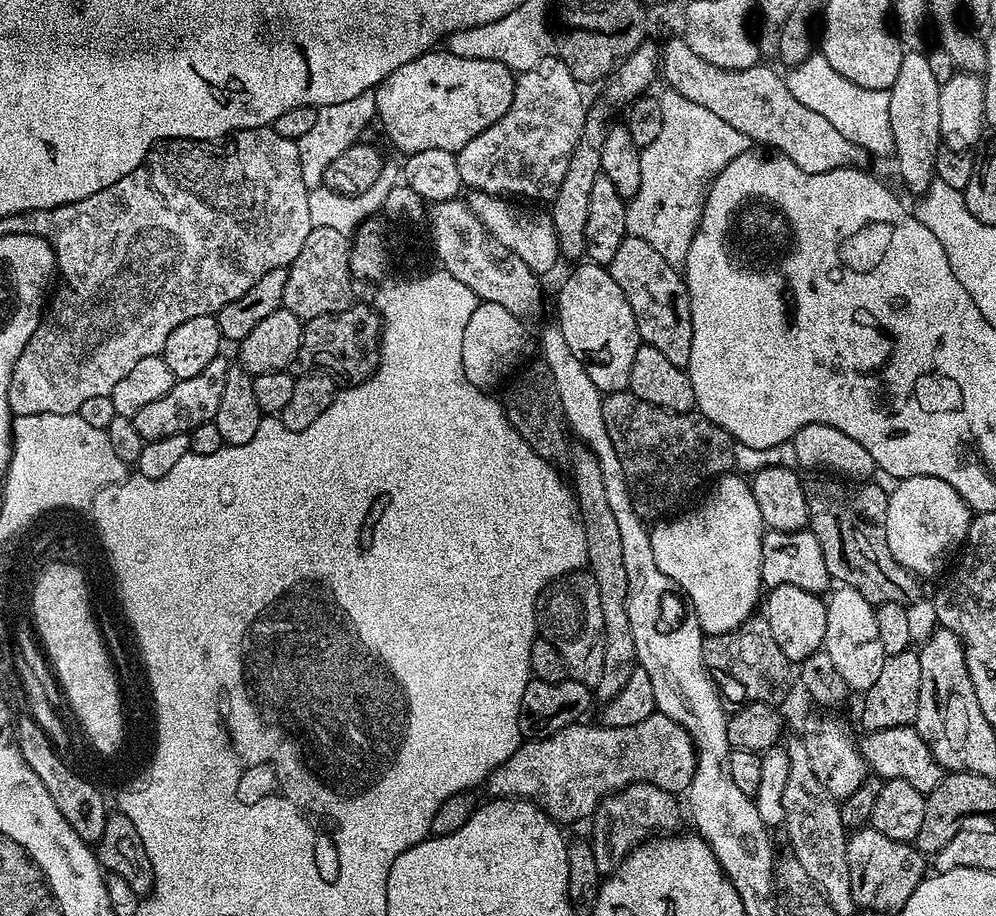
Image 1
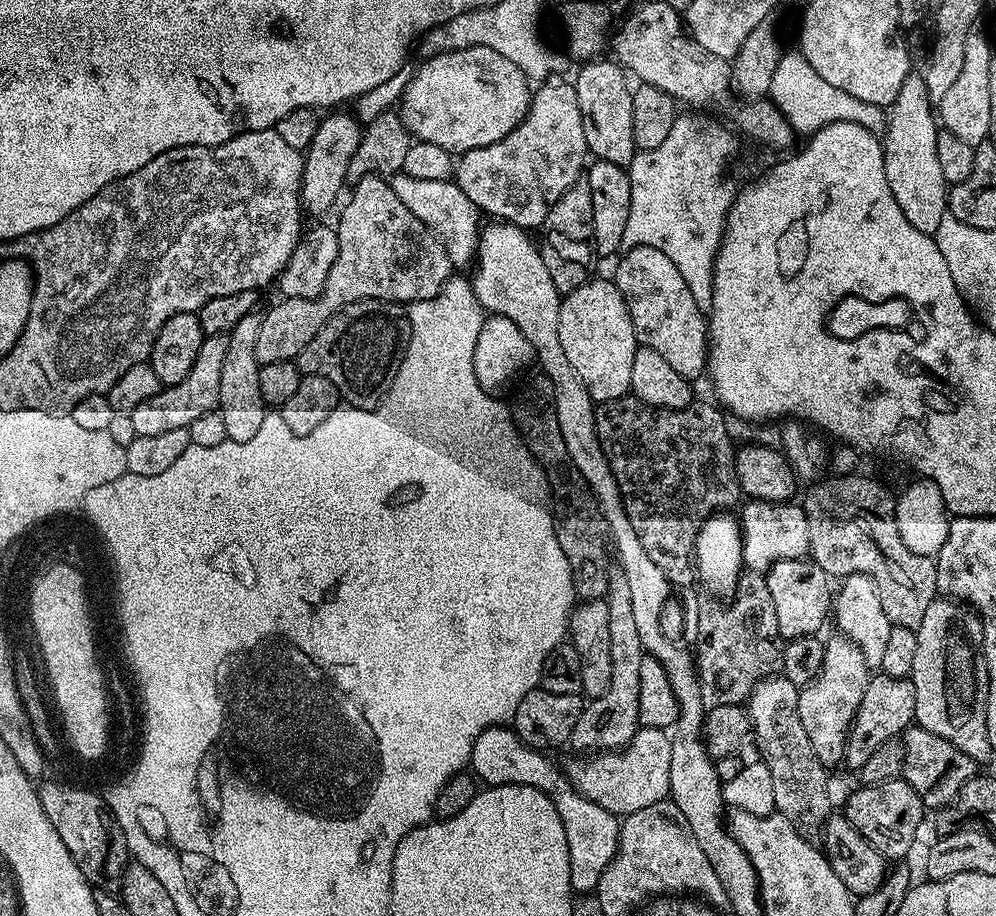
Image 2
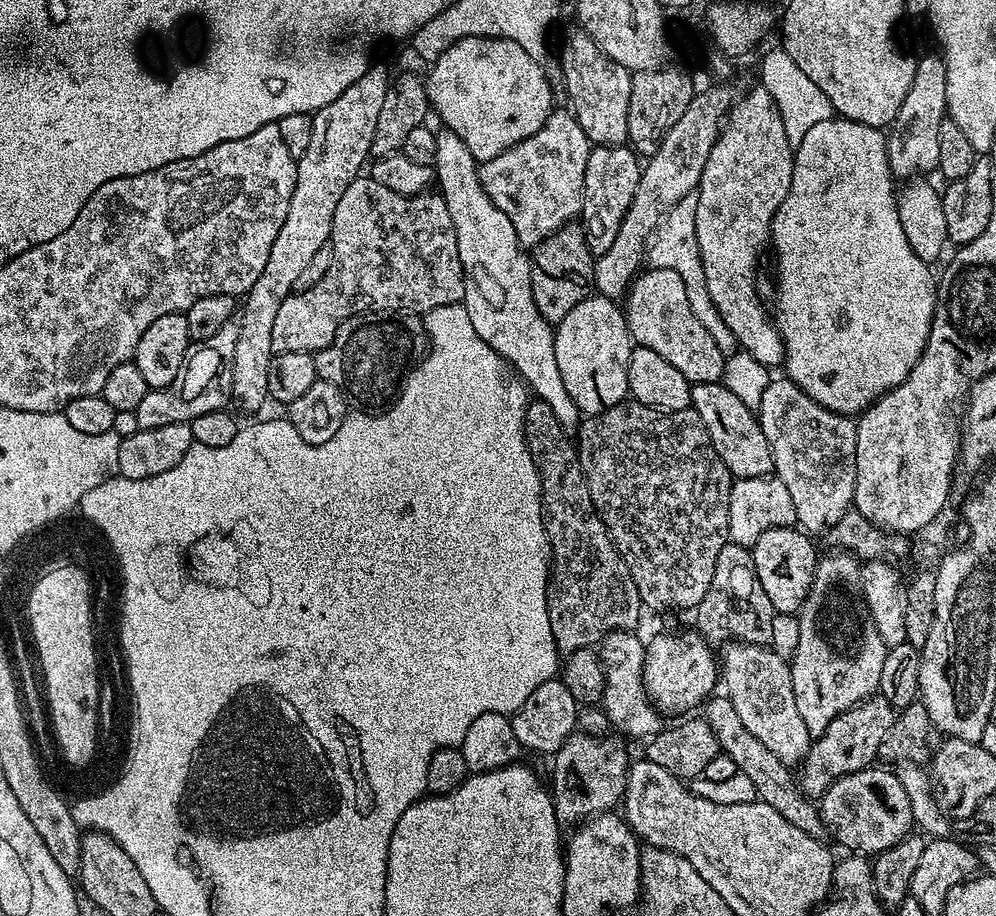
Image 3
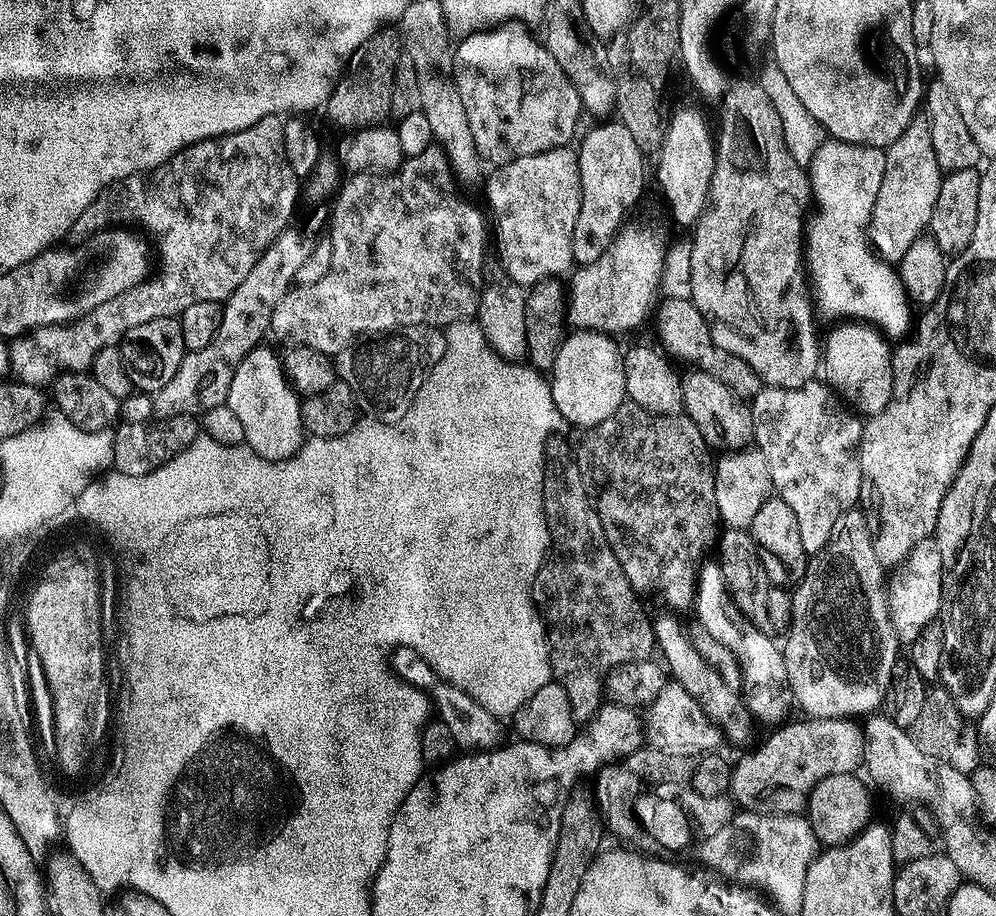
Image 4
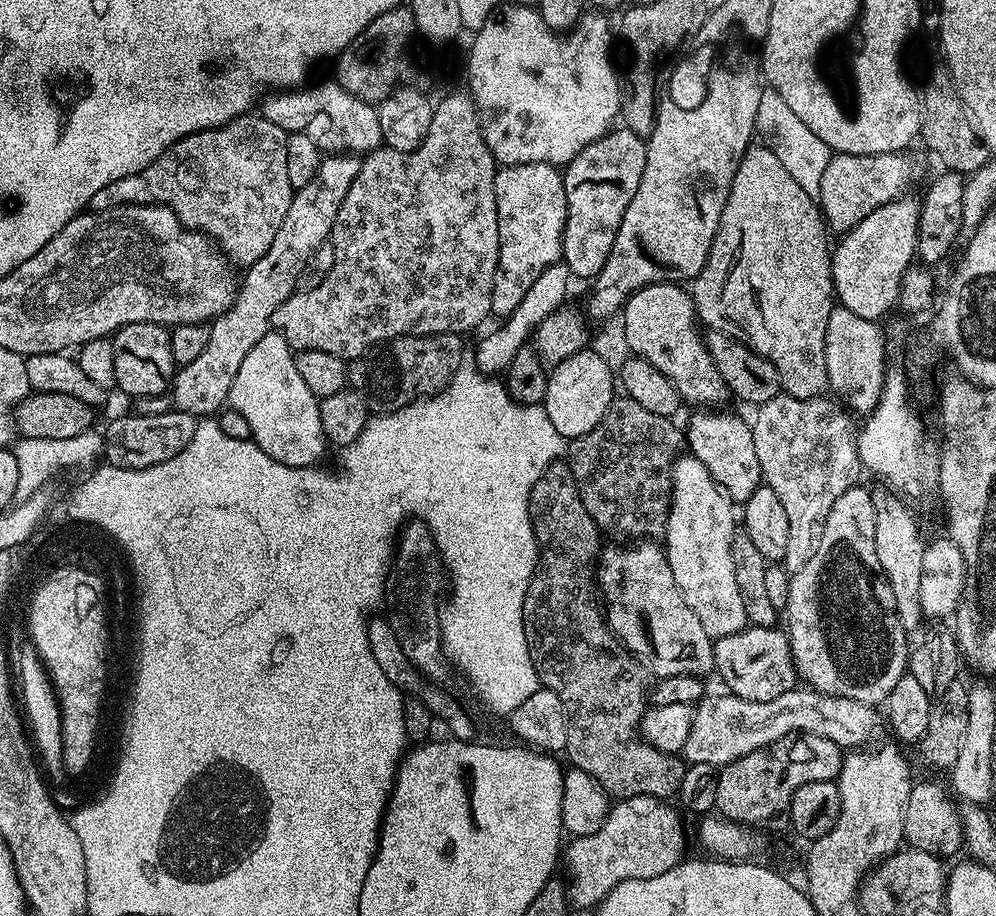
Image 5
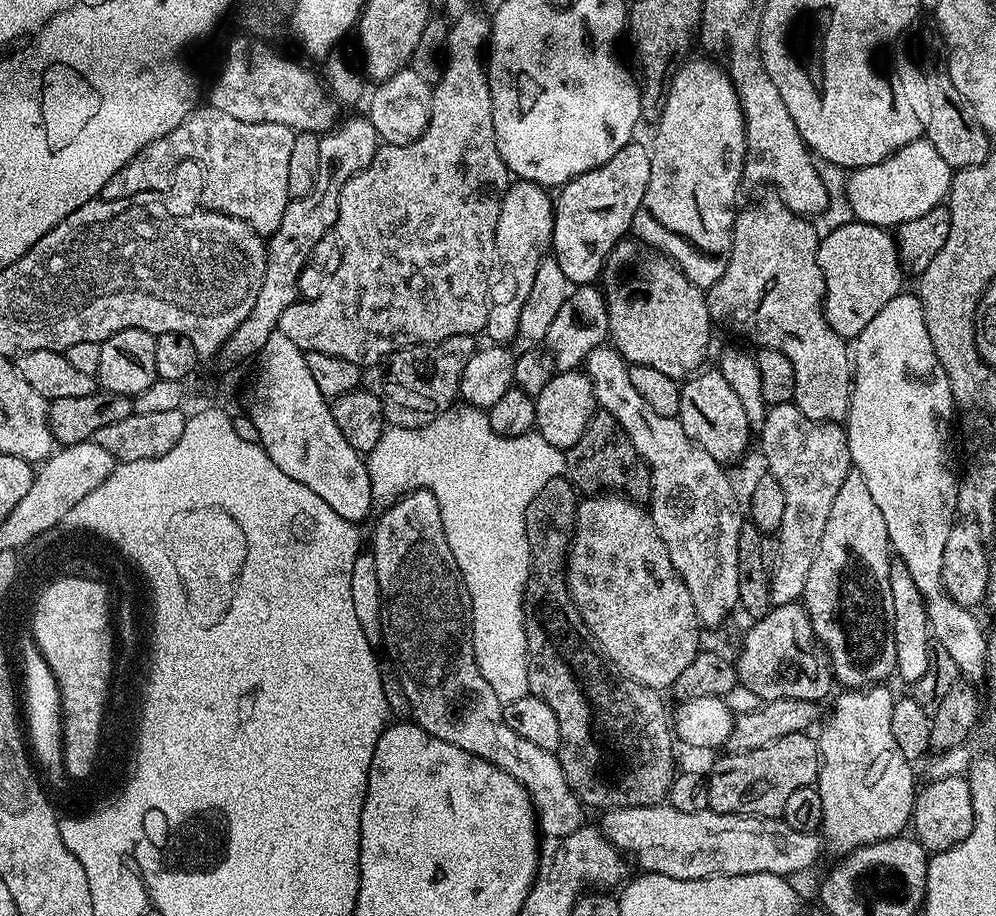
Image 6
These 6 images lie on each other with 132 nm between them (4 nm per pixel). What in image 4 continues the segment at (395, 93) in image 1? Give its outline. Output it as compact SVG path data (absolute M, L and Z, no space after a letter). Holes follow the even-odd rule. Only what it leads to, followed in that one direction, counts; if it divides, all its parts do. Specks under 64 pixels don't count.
M509 22L495 28L489 28L486 32L475 32L469 36L465 36L454 48L452 77L456 79L458 95L462 98L462 107L466 110L466 119L470 121L470 131L474 133L474 146L478 150L481 161L488 166L499 166L510 162L514 158L526 158L530 154L540 154L551 148L565 147L569 143L568 139L575 134L576 123L579 122L580 116L582 117L578 90L574 90L570 78L566 78L562 66L558 66L558 62L554 62L554 58L546 51L543 43L537 37L535 40L528 32L531 32L529 25L519 22Z

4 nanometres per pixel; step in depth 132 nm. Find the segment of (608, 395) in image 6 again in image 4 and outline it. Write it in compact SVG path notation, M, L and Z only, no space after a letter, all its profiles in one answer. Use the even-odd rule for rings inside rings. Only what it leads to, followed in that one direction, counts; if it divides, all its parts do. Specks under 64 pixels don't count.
M705 563L701 567L699 573L699 582L697 584L696 599L694 603L694 613L696 612L696 620L698 624L704 627L722 646L732 652L736 660L736 667L739 668L739 683L744 684L742 687L742 695L744 698L744 706L751 714L753 721L761 720L764 724L772 724L768 726L779 726L789 719L788 711L794 708L792 699L792 690L788 686L788 675L786 674L786 662L784 661L784 653L779 643L775 644L771 640L773 637L767 631L758 626L751 624L739 610L733 606L732 599L728 597L728 592L725 590L724 579L720 573L719 563Z

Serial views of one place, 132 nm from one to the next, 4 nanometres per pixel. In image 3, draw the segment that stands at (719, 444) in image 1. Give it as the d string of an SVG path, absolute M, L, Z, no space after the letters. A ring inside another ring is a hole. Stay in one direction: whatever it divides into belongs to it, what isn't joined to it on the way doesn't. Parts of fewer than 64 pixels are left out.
M625 398L620 404L610 406L610 410L601 412L599 416L584 416L575 429L574 443L580 459L580 469L583 470L586 478L586 486L590 486L590 498L594 502L595 510L602 518L603 524L607 526L607 535L614 542L615 549L618 550L620 557L626 562L627 569L630 570L641 603L647 609L650 607L656 610L666 608L694 610L701 604L707 590L712 588L717 560L729 541L730 490L734 479L706 434L706 426L702 418L698 418L698 414L692 407L677 412L659 412L650 406L642 406L637 400Z

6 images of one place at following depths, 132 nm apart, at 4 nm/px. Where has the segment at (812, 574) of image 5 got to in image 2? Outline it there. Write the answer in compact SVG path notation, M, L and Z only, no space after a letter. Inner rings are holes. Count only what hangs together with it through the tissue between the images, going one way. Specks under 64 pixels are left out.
M836 634L832 641L824 645L824 657L820 672L810 683L800 688L798 698L798 718L806 729L806 738L818 754L818 762L825 766L840 764L844 759L844 747L848 731L852 728L852 719L856 717L858 702L866 694L870 679L870 665L862 658L862 650L843 634Z

